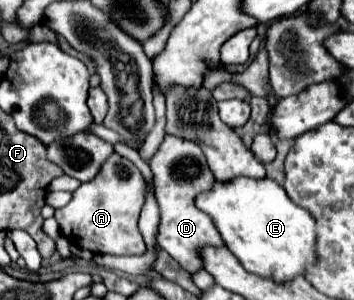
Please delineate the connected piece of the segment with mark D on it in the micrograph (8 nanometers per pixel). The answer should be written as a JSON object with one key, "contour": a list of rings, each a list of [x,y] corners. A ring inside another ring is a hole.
{"contour":[[[167,133],[159,151],[149,161],[149,167],[155,175],[155,197],[161,209],[157,243],[185,271],[197,273],[203,269],[203,257],[199,257],[199,249],[223,247],[219,233],[215,233],[215,225],[211,225],[207,213],[195,205],[195,197],[215,185],[215,177],[207,165],[207,159],[203,157],[203,149],[199,149],[195,141],[183,141],[181,137],[171,137]]]}

